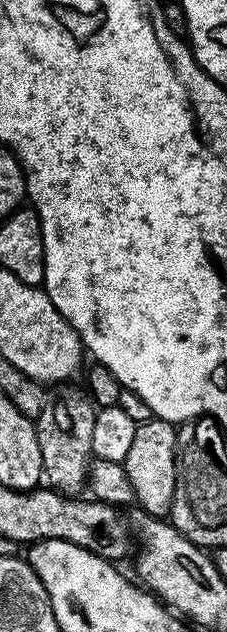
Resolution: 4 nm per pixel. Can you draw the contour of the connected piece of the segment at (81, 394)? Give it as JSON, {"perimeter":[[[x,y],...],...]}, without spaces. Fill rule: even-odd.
{"perimeter":[[[62,385],[57,388],[58,396],[53,396],[52,402],[45,407],[42,411],[42,415],[36,420],[36,426],[38,428],[38,440],[40,441],[40,453],[42,454],[42,474],[45,482],[49,484],[55,491],[61,491],[63,495],[67,497],[78,497],[83,494],[84,488],[88,483],[88,472],[90,470],[90,464],[92,462],[92,425],[94,424],[94,416],[96,414],[95,404],[92,402],[89,394],[85,390],[70,387],[74,385]]]}

